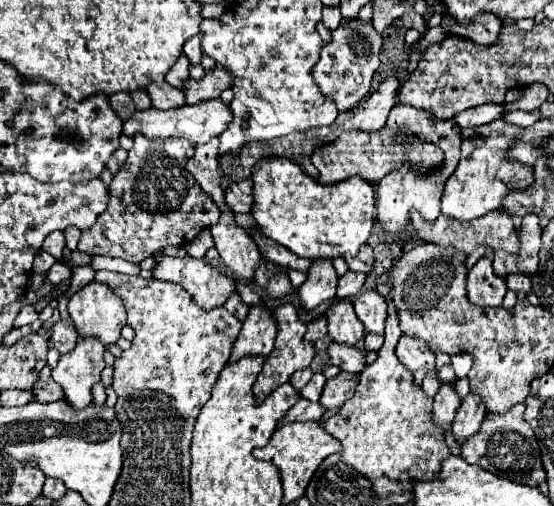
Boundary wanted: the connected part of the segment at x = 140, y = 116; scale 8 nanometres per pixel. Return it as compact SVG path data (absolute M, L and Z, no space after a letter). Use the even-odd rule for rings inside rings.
M207 99L195 105L183 105L177 109L145 109L145 111L135 111L131 119L125 121L123 133L127 137L133 137L135 133L143 133L147 139L157 141L157 139L167 139L167 137L179 137L187 139L193 143L207 143L213 137L219 137L225 127L229 127L229 119L233 119L233 113L229 111L229 105L223 103L223 99Z

